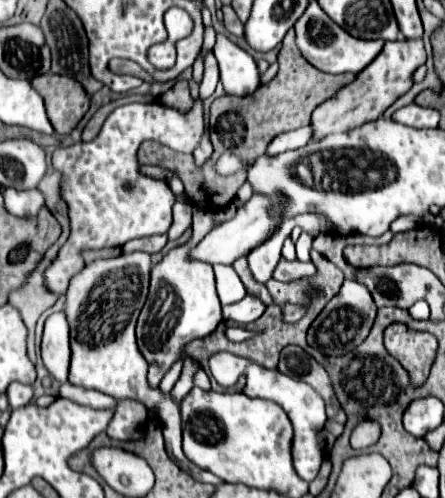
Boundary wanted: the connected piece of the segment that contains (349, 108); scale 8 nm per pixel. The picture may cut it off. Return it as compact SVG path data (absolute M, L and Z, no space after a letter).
M396 40L396 42L386 42L382 52L378 54L376 60L372 60L362 72L356 74L354 82L346 84L344 90L316 106L312 112L312 138L310 140L320 140L326 134L334 132L350 132L356 126L362 126L370 120L380 118L388 106L392 106L402 94L406 94L412 88L412 74L414 70L426 62L426 50L422 40Z

